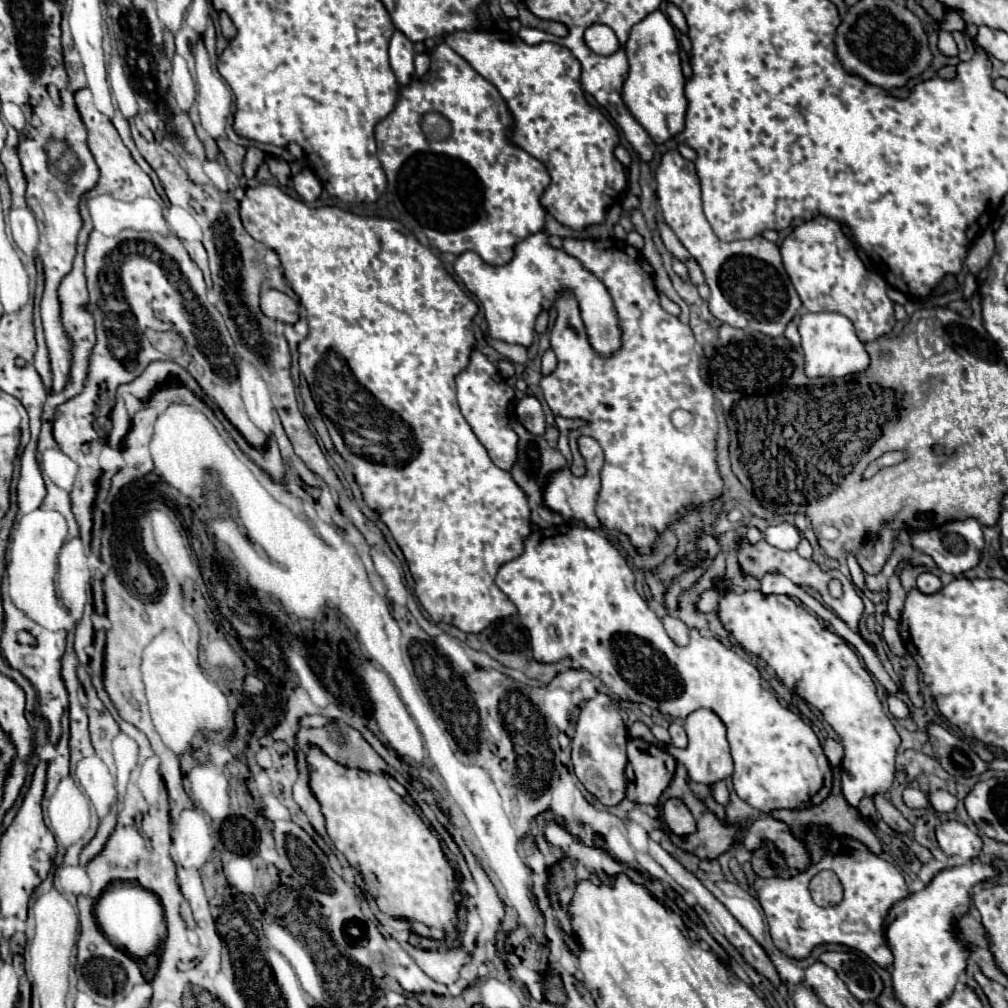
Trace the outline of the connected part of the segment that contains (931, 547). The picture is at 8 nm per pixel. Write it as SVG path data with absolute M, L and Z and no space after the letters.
M973 518L969 520L963 520L963 522L949 522L937 530L931 530L931 532L917 532L917 534L911 534L913 538L913 546L929 556L933 556L933 560L937 562L937 566L943 570L943 572L949 572L953 576L959 576L967 570L973 570L979 560L981 560L981 552L983 552L983 532L981 532L981 524Z

